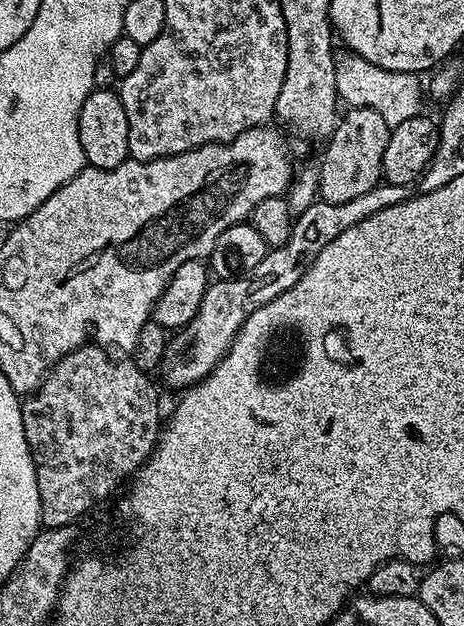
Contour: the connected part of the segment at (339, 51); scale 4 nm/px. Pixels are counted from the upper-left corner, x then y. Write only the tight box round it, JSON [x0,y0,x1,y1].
[332,45,424,129]

